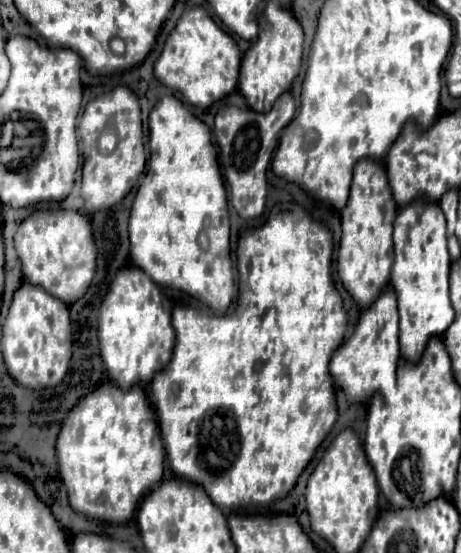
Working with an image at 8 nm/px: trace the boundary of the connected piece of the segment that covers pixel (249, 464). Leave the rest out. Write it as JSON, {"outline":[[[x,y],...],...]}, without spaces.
{"outline":[[[278,205],[270,211],[270,217],[264,225],[250,229],[246,235],[240,237],[236,247],[236,267],[240,275],[240,287],[238,287],[238,303],[232,311],[226,315],[210,315],[202,313],[196,307],[190,305],[174,305],[172,309],[172,325],[176,329],[176,349],[172,355],[172,361],[168,367],[158,371],[150,383],[150,401],[158,415],[160,435],[166,447],[168,463],[174,471],[174,475],[184,477],[188,481],[200,483],[206,493],[210,495],[212,503],[218,505],[224,511],[242,511],[242,507],[260,505],[266,507],[276,499],[282,499],[288,495],[288,491],[296,485],[296,479],[312,459],[318,445],[324,441],[328,431],[332,429],[338,409],[336,409],[336,389],[332,375],[328,371],[330,355],[332,351],[342,343],[344,331],[346,331],[346,311],[342,303],[342,295],[338,293],[334,279],[332,279],[332,253],[334,253],[334,237],[332,231],[322,223],[312,219],[300,205],[294,205],[290,211],[282,211]]]}

